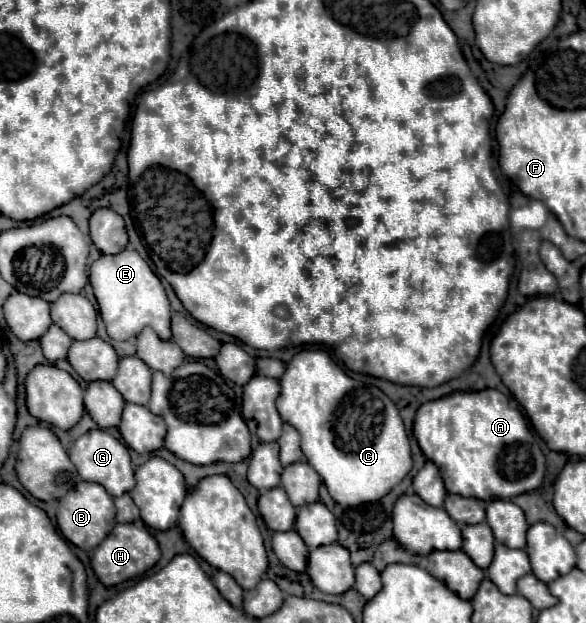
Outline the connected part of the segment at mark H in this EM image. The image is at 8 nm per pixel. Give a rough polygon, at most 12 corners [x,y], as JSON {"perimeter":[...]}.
{"perimeter":[[116,524],[90,564],[104,586],[144,574],[160,548],[148,530]]}

